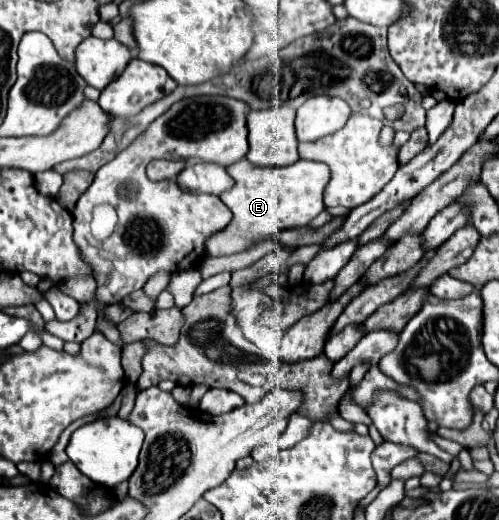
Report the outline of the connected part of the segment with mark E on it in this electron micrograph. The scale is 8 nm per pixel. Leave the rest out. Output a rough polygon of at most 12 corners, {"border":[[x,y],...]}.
{"border":[[328,165],[228,167],[232,223],[206,243],[232,255],[324,211]]}

